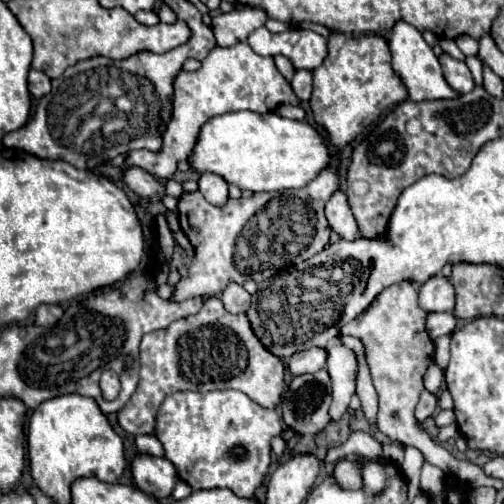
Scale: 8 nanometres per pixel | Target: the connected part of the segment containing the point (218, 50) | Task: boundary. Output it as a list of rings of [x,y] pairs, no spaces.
[[[242,41],[232,47],[214,47],[208,57],[202,61],[202,67],[194,73],[180,71],[174,79],[174,111],[172,121],[164,133],[164,147],[160,153],[152,153],[146,149],[132,151],[126,155],[122,169],[128,167],[140,167],[148,171],[150,175],[158,179],[170,179],[176,173],[176,163],[186,161],[200,127],[216,117],[230,111],[256,111],[256,113],[268,113],[274,111],[278,105],[290,103],[298,105],[298,97],[294,95],[290,83],[278,73],[272,57],[262,57],[252,51],[252,47]]]

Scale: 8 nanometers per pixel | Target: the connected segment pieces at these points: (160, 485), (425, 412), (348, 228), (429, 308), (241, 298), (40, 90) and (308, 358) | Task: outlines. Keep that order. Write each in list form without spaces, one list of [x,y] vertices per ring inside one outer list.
[[[140,455],[132,461],[132,477],[138,489],[156,499],[168,499],[178,481],[176,469],[168,459],[150,455]]]
[[[422,391],[420,401],[416,405],[416,419],[418,421],[428,419],[436,411],[436,407],[438,407],[438,397],[434,393],[430,393],[430,391]]]
[[[336,191],[330,201],[326,203],[326,219],[334,233],[338,233],[342,239],[356,239],[358,227],[356,219],[348,207],[348,197],[344,191]]]
[[[434,275],[422,285],[418,303],[426,313],[452,311],[454,309],[454,287],[450,285],[446,277]]]
[[[230,283],[220,295],[220,301],[224,303],[224,309],[228,313],[246,313],[246,309],[250,307],[250,299],[252,295],[238,283]]]
[[[30,69],[28,87],[30,87],[30,93],[32,93],[36,99],[42,99],[42,97],[50,91],[50,79],[48,79],[44,73]]]
[[[308,349],[298,351],[288,361],[288,371],[292,375],[306,375],[316,373],[326,365],[326,349]]]

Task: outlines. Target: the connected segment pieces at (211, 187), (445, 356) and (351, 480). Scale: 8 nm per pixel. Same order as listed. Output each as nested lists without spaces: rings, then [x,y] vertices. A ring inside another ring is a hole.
[[[202,173],[198,179],[198,187],[200,193],[204,195],[204,199],[212,205],[222,207],[228,201],[228,183],[214,173]]]
[[[450,335],[436,339],[436,341],[434,341],[434,345],[436,345],[434,361],[436,361],[436,365],[444,371],[444,369],[448,367],[448,359],[450,359]]]
[[[342,459],[336,463],[334,469],[334,477],[336,481],[344,487],[344,489],[360,489],[362,487],[362,477],[360,477],[360,465],[354,463],[352,459]]]

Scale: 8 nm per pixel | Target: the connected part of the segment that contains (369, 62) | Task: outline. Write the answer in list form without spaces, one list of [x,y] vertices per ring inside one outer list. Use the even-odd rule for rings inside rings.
[[[332,33],[328,37],[328,55],[324,63],[312,71],[312,75],[312,115],[314,121],[326,129],[336,149],[342,149],[344,145],[354,141],[364,131],[364,127],[378,119],[388,107],[398,105],[406,99],[406,89],[400,77],[392,71],[388,43],[378,35]]]

